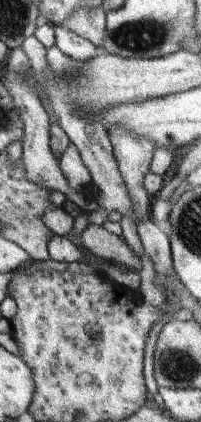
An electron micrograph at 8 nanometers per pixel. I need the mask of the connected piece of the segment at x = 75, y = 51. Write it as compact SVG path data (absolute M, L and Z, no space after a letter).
M55 25L56 46L77 61L88 61L94 57L103 56L106 53L104 48L94 46L83 36L78 36L66 25Z

